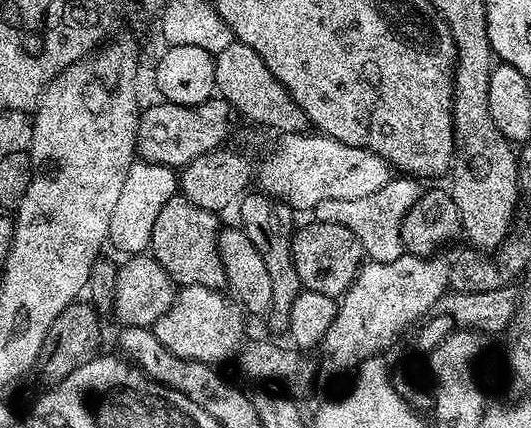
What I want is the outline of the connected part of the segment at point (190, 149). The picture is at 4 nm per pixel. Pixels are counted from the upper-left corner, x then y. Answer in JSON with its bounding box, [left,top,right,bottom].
[135,96,233,168]

